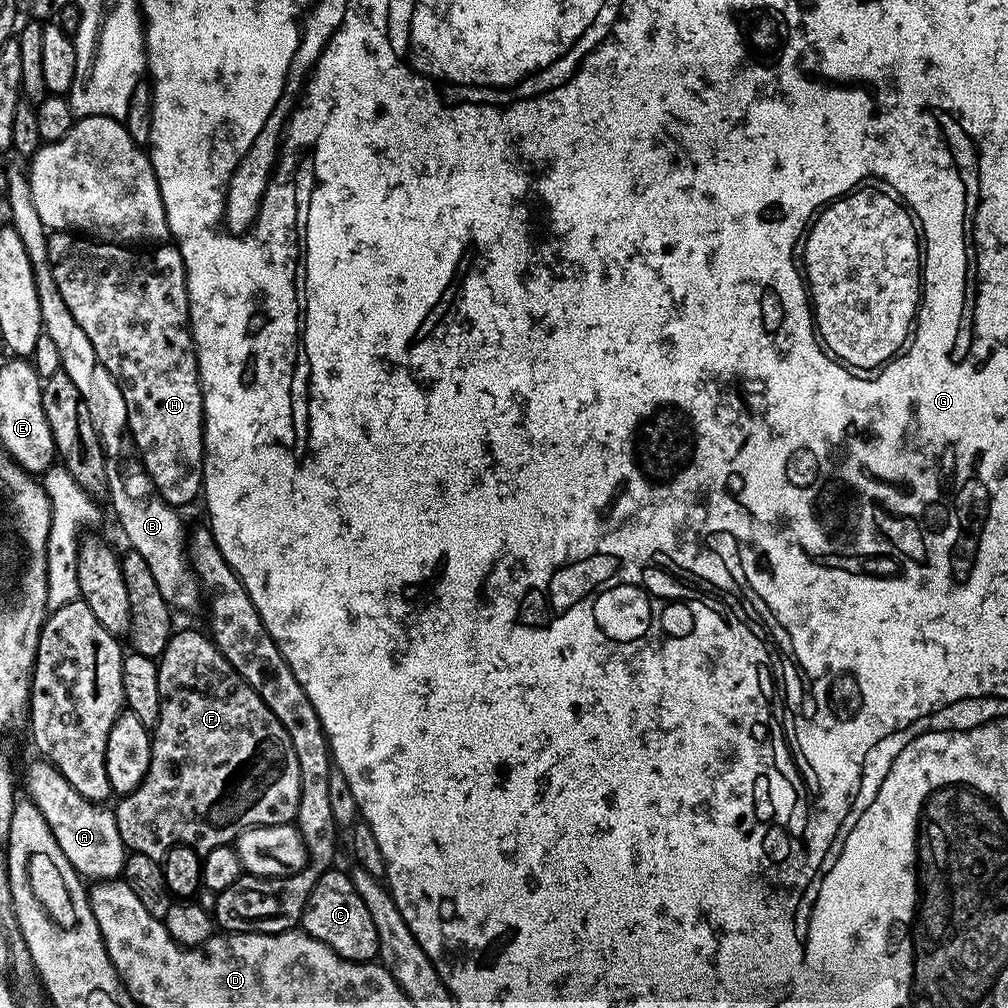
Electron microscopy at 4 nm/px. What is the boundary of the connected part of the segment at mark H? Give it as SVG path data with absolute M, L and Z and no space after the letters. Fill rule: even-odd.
M57 231L49 235L48 246L54 281L63 301L90 338L99 367L105 368L120 383L126 398L128 429L144 463L144 471L150 474L165 502L173 506L190 503L201 495L204 482L204 393L200 390L196 343L192 340L188 319L188 283L180 249L152 246L147 250L133 250L123 244Z

